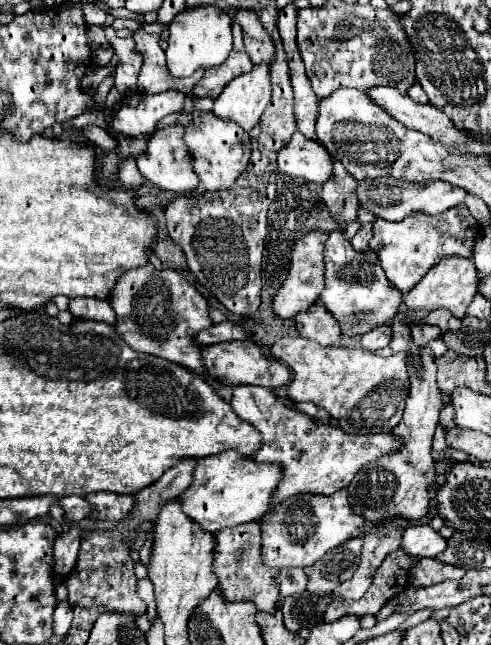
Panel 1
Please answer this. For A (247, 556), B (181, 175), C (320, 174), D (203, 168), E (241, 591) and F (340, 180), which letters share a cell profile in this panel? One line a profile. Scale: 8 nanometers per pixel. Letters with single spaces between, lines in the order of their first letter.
A E
B
C
D
F

